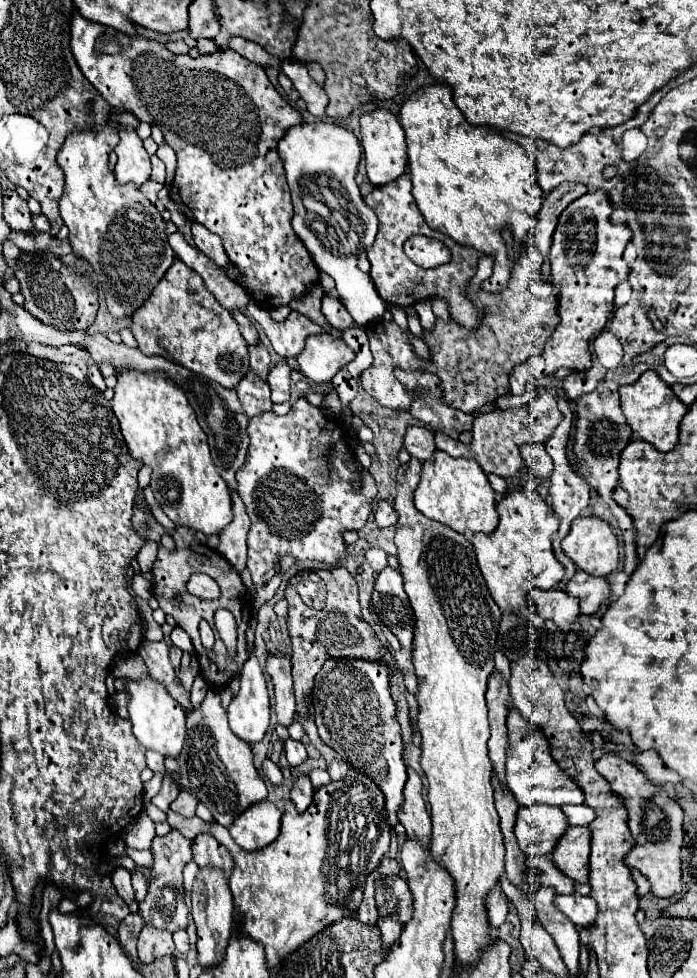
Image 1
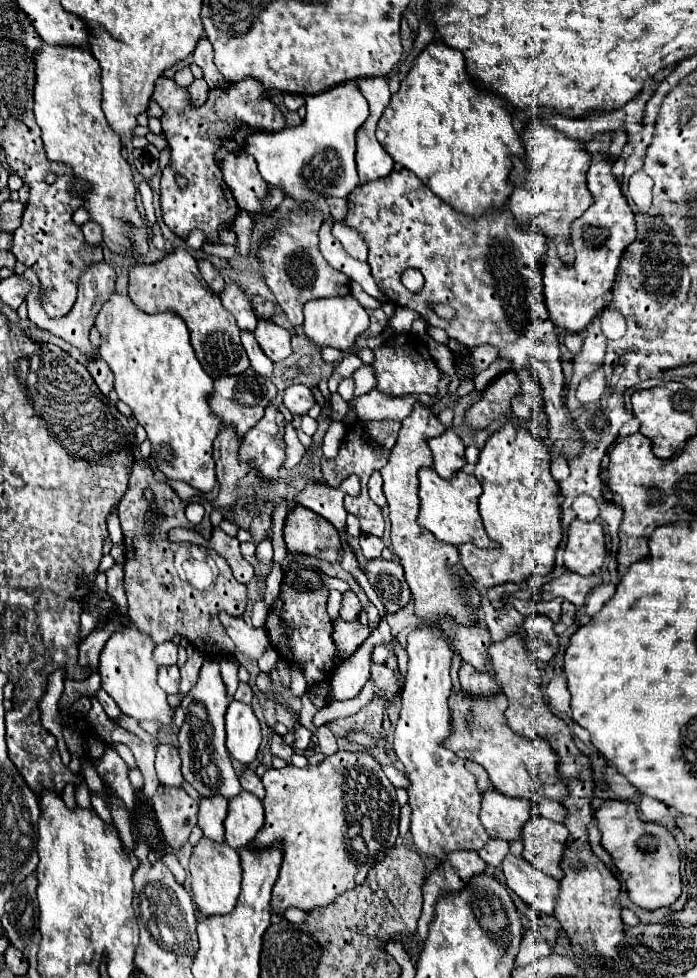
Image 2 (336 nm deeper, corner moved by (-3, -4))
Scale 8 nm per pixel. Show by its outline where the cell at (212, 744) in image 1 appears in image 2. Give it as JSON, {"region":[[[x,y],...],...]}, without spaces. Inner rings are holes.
{"region":[[[207,658],[197,684],[185,694],[181,708],[185,712],[185,722],[179,730],[179,754],[183,760],[183,778],[189,782],[203,798],[205,796],[223,796],[231,800],[243,788],[237,772],[233,770],[229,750],[225,746],[225,710],[229,706],[229,696],[225,684],[219,676],[219,662],[215,658]]]}

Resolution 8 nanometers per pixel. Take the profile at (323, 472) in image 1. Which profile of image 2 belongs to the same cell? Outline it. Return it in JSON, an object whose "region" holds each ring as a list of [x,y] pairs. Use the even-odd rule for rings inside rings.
{"region":[[[271,402],[263,418],[245,434],[239,458],[257,470],[257,478],[273,482],[279,478],[279,470],[285,462],[285,418]]]}

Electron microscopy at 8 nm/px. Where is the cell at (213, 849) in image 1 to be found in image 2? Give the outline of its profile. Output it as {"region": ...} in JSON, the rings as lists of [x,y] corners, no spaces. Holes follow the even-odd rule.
{"region":[[[223,796],[203,798],[199,804],[197,826],[203,830],[203,836],[213,842],[225,842],[225,816],[227,816],[227,800]]]}

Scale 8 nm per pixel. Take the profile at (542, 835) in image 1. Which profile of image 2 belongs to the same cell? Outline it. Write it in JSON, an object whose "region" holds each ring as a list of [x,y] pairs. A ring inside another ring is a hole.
{"region":[[[487,790],[479,814],[487,834],[505,842],[523,838],[523,824],[533,818],[533,802],[527,798],[509,798],[497,790]]]}

